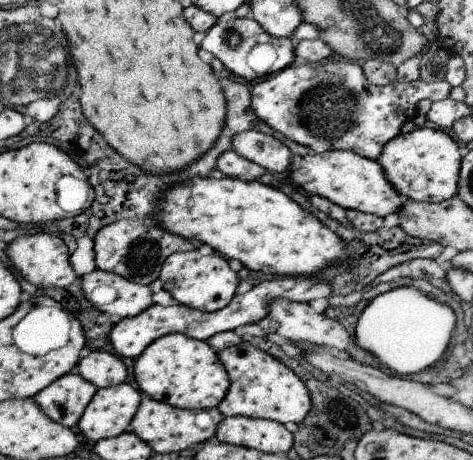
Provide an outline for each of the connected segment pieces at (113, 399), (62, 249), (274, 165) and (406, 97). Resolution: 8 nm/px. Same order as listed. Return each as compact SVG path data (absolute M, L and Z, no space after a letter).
M124 381L116 386L98 389L98 398L85 410L80 424L76 426L87 442L117 437L130 430L129 426L141 406L140 396Z
M50 233L20 236L16 240L11 240L6 248L6 254L14 264L14 268L34 286L66 288L68 285L74 284L74 280L76 280L76 274L68 262L66 244L58 236L52 236Z
M258 129L238 134L232 142L238 156L256 163L267 172L286 175L292 162L292 154L278 138L266 135Z
M332 55L315 63L296 61L273 77L255 83L253 109L257 117L266 122L270 128L278 130L280 134L284 134L294 142L309 146L312 153L346 149L376 161L385 144L401 133L402 126L406 122L414 119L420 100L429 98L434 102L448 99L451 90L452 87L445 78L433 83L424 82L422 79L409 83L396 80L379 87L369 81L361 64L351 63L344 57Z

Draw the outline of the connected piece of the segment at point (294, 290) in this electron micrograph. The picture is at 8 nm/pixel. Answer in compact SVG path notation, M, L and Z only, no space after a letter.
M284 276L273 280L262 281L244 294L237 294L228 306L217 311L201 311L186 305L174 304L168 307L154 303L150 308L137 314L136 317L126 317L114 324L109 339L115 353L120 358L137 359L157 338L170 333L182 333L190 338L207 341L219 332L234 330L244 324L254 324L264 319L269 313L269 302L274 299L288 299L299 303L309 303L314 299L329 298L330 284L316 276Z

